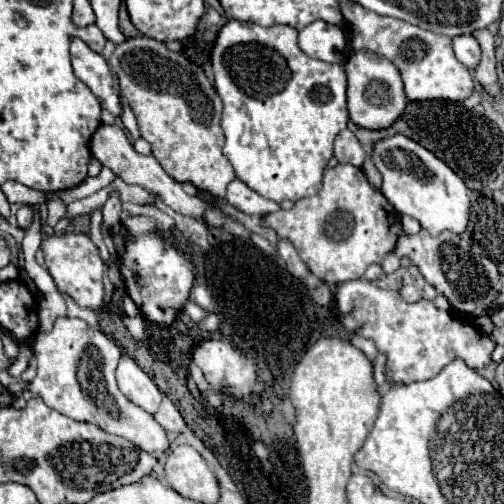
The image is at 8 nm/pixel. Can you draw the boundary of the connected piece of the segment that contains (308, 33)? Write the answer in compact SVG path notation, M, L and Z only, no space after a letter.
M321 20L311 22L299 32L299 48L315 58L329 64L339 64L349 54L347 34L333 24L325 24Z

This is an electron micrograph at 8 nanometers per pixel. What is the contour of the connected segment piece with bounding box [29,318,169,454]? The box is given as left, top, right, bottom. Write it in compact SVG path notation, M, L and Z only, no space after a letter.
M57 318L51 332L39 332L33 350L39 370L35 380L29 382L29 390L39 394L47 406L73 420L91 422L107 434L121 436L143 452L155 454L169 448L167 434L155 422L155 418L143 412L139 406L131 404L119 392L115 382L115 368L119 364L121 350L103 332L87 326L87 322L79 318Z

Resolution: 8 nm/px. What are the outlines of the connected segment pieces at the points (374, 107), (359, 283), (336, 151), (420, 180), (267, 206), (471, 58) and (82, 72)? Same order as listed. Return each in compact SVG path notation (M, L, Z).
M355 52L345 64L347 74L347 110L349 120L367 130L383 130L389 128L405 110L407 96L403 92L403 82L399 70L383 56L375 56L373 52Z
M363 278L345 282L337 288L337 310L339 310L339 320L343 328L349 334L361 334L369 340L375 342L377 350L387 356L385 362L385 378L389 384L411 384L411 382L421 382L437 376L451 360L461 358L465 360L471 368L481 370L491 362L491 352L495 348L495 342L483 334L479 328L475 330L473 324L467 324L453 316L451 312L439 310L433 306L431 300L419 300L419 302L405 302L397 290L383 290Z
M347 128L337 134L335 144L333 144L333 156L337 158L339 164L353 164L357 168L363 166L365 152L357 140L357 136Z
M395 134L393 138L379 140L373 148L373 162L383 174L383 196L395 206L399 214L407 214L415 218L423 230L431 236L439 236L449 230L455 234L465 232L469 224L469 188L463 180L435 154L413 142L403 134Z
M233 180L227 186L227 202L231 206L235 206L237 210L245 212L245 214L269 214L269 212L277 212L279 204L273 200L265 200L263 196L259 196L257 192L253 192L247 184L243 184L241 180Z
M463 34L463 36L455 36L451 42L453 42L453 52L457 60L473 70L475 64L479 62L479 44L475 44L475 38L469 34Z
M75 38L71 42L71 62L75 76L89 86L89 90L97 96L101 106L109 110L113 116L121 118L123 102L117 90L113 88L113 76L105 58L97 52L91 52L83 40Z

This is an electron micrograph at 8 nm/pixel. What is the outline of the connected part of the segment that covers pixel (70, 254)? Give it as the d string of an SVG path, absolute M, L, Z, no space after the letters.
M55 232L47 236L41 244L47 270L51 278L55 280L57 288L75 300L79 308L91 308L99 310L103 306L103 274L105 264L99 258L97 246L87 234L75 234L75 232Z

